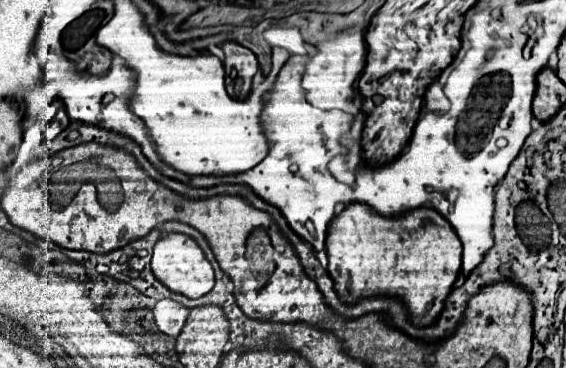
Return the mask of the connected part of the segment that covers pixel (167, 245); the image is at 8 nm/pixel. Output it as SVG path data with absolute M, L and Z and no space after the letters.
M167 234L155 244L153 256L151 256L151 270L163 286L167 286L171 292L183 294L187 298L201 298L207 292L211 292L211 288L215 284L215 274L213 274L211 264L203 256L203 252L195 244L195 240L187 238L185 234Z

